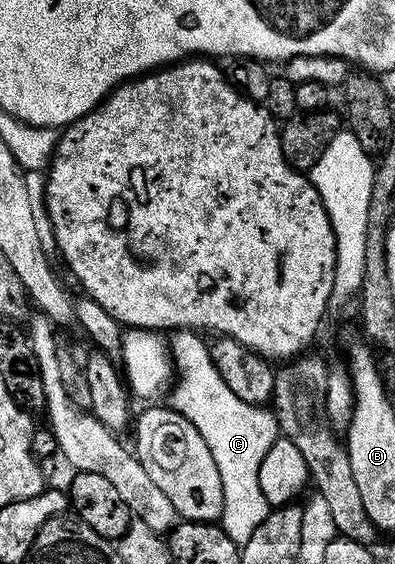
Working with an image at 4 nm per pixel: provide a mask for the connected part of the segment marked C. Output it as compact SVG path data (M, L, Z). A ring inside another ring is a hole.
M176 329L171 335L170 356L176 374L176 388L172 391L170 406L173 411L187 417L194 429L202 433L206 445L210 445L214 465L218 465L218 473L224 482L223 528L232 543L242 545L250 541L250 533L262 525L270 510L258 481L258 471L267 450L278 438L276 416L271 410L250 405L242 401L242 397L234 397L234 393L226 389L226 381L222 381L212 363L209 346L204 345L197 332Z

